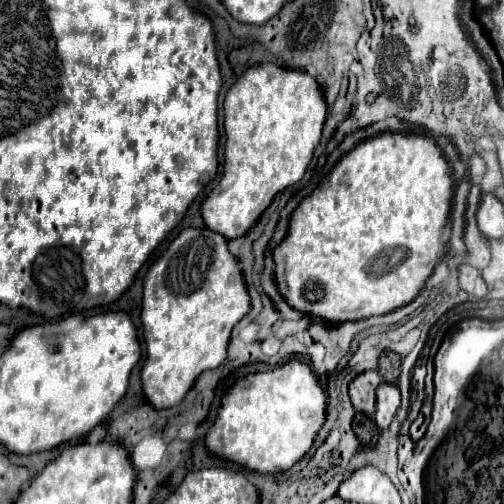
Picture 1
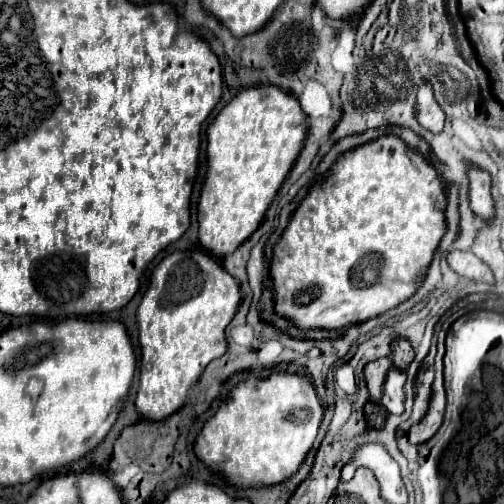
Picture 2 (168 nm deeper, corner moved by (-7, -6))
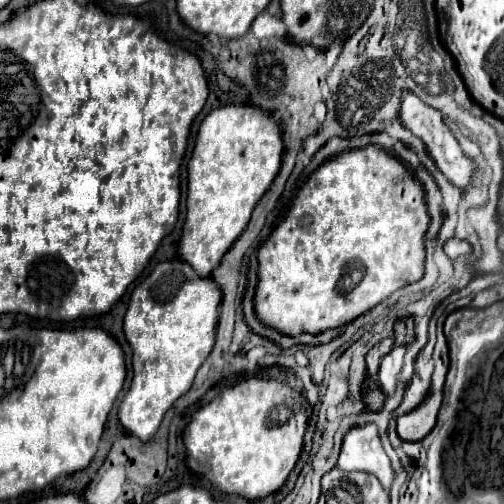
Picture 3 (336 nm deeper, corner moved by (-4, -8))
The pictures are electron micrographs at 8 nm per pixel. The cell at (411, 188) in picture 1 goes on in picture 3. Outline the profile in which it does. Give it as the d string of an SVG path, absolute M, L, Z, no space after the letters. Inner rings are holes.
M375 144L333 156L311 174L285 220L257 252L259 284L255 312L259 320L289 336L303 332L321 334L329 328L347 326L395 290L421 280L427 228L425 188L397 156L387 154Z

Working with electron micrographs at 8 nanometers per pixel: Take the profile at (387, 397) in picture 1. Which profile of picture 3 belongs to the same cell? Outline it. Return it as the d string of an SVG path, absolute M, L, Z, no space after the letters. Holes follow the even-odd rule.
M395 346L381 362L379 386L381 386L383 394L387 394L387 396L395 394L397 376L399 376L399 372L403 368L403 356L405 356L405 346Z

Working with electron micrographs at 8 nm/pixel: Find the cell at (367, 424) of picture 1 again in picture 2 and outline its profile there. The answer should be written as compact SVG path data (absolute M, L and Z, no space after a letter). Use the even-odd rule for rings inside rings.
M368 400L364 406L364 416L366 416L366 422L370 428L382 428L386 422L386 412L378 402Z

